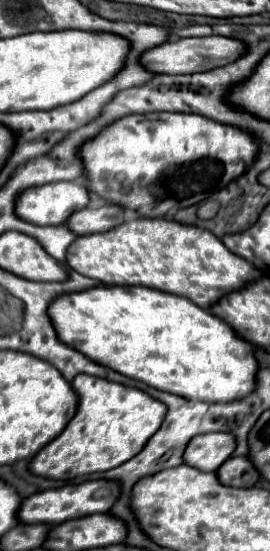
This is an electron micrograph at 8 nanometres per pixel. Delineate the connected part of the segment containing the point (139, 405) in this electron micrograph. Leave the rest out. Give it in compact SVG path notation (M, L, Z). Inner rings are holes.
M78 374L72 382L72 388L78 396L76 414L64 432L30 460L28 470L34 476L50 480L74 480L76 476L112 470L136 456L150 436L160 428L166 416L166 406L146 392L100 380L96 376Z

